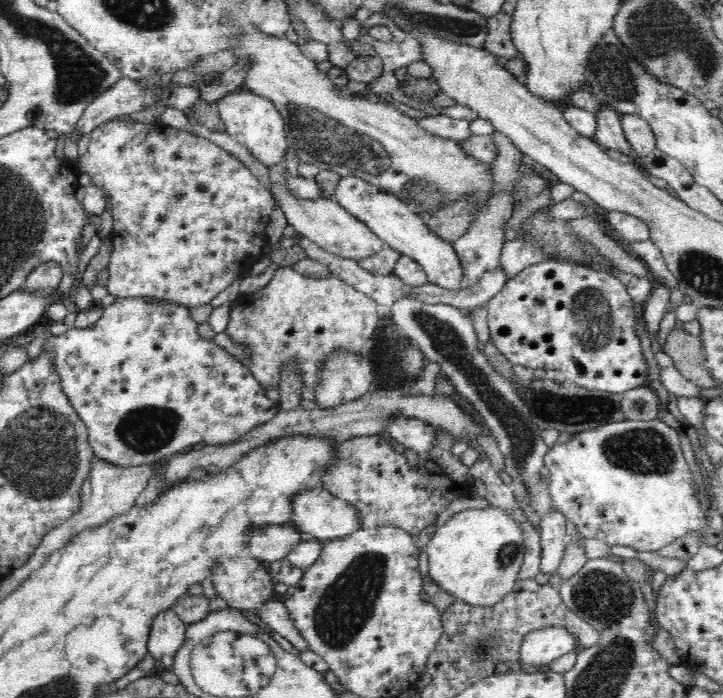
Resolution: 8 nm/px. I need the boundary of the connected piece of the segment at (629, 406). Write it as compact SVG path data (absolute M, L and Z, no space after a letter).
M646 385L623 392L620 409L628 420L654 420L660 405L657 394Z

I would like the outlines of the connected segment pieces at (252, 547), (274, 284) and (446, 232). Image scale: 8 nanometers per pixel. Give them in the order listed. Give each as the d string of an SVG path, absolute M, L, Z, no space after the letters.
M276 525L260 527L251 536L249 544L250 556L274 562L287 558L287 554L300 544L300 532L289 525Z
M279 267L268 286L245 297L250 312L240 312L238 305L234 305L231 321L225 331L232 341L252 347L249 369L266 391L279 388L280 372L284 366L282 362L286 360L297 360L299 368L303 370L303 384L307 388L316 388L320 380L320 368L324 366L326 358L337 349L348 349L350 353L362 354L366 343L373 338L379 322L377 302L332 272L326 277L310 277L300 275L292 268Z
M460 200L459 203L450 204L436 211L425 223L427 228L441 240L453 243L469 231L470 218L472 209L465 205L465 200Z

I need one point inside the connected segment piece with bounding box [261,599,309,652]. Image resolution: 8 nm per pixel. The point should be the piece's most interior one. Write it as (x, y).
(275, 615)

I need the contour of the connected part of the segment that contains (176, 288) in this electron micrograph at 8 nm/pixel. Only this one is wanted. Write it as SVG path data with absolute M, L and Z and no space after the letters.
M114 119L105 122L91 132L87 153L80 156L79 161L81 172L86 172L92 178L93 185L96 188L102 192L103 190L108 192L110 204L112 205L114 232L110 240L114 244L114 248L112 248L108 267L110 272L108 284L106 284L108 294L114 294L114 296L120 298L143 297L151 301L178 303L189 308L197 307L214 300L220 292L226 290L239 277L249 277L250 268L265 255L265 249L268 245L266 228L268 223L271 222L271 215L276 204L274 196L252 174L247 165L242 164L238 157L226 152L220 145L214 144L211 140L156 121L146 124L132 119L128 121Z

